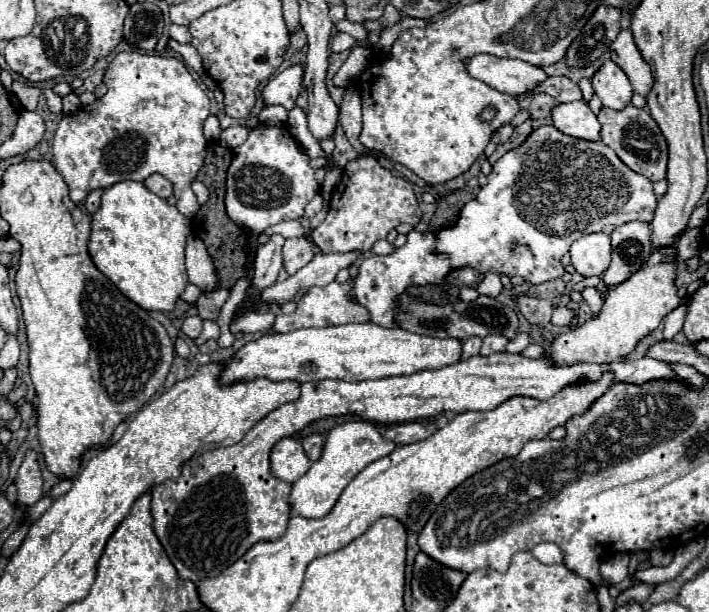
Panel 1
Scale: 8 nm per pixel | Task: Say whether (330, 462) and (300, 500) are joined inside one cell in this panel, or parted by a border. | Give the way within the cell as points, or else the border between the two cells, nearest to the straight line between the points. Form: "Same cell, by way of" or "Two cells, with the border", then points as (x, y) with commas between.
Same cell, by way of (304, 495)

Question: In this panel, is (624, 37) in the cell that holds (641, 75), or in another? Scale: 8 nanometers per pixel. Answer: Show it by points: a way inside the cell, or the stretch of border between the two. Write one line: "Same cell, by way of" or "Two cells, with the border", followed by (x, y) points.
Same cell, by way of (622, 52)

